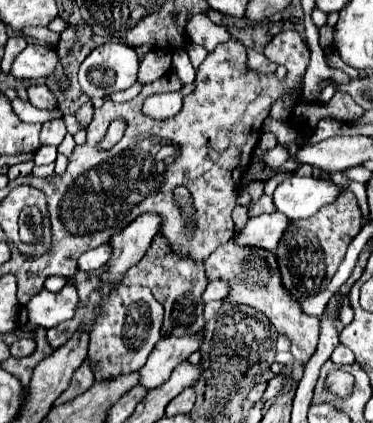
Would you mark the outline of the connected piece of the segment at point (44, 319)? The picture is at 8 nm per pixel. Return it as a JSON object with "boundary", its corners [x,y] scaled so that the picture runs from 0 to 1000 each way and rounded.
{"boundary":[[[177,671],[155,695],[113,686],[97,695],[70,723],[54,728],[48,771],[64,785],[86,785],[91,771],[145,775],[177,757],[188,757],[209,723],[209,693],[204,676]]]}

